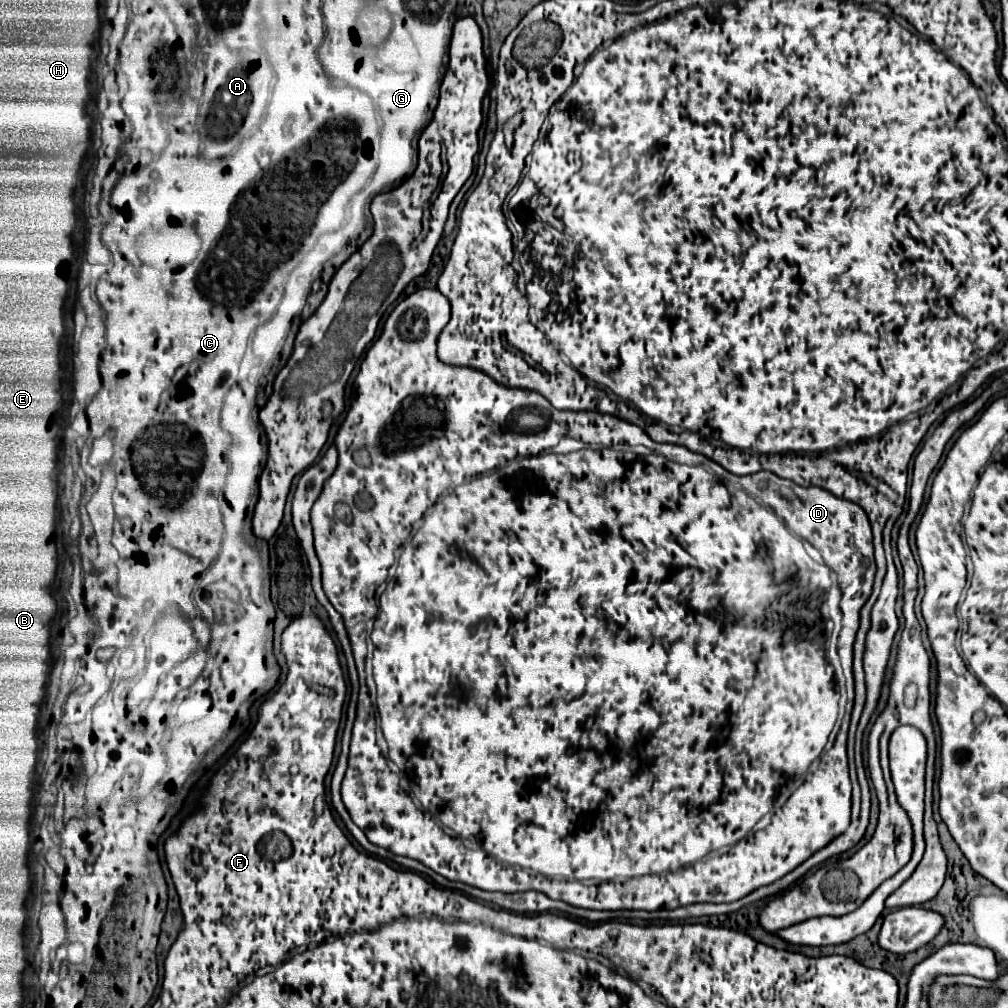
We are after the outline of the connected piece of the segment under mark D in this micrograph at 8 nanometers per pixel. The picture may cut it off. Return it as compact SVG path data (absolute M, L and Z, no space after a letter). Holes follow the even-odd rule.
M422 288L412 292L410 296L406 296L388 316L380 338L370 346L370 350L366 352L362 364L360 364L360 372L356 376L356 402L350 404L350 410L346 412L336 436L334 436L334 444L338 450L338 466L336 472L324 482L324 490L320 494L320 498L316 500L314 508L312 508L312 528L314 528L314 548L318 554L318 560L322 564L322 586L324 592L328 596L328 600L332 602L332 606L342 614L350 642L352 642L352 652L354 652L354 660L356 660L356 668L358 672L360 685L368 686L369 697L373 704L378 704L378 712L374 706L375 719L379 725L382 734L388 742L388 756L390 760L400 766L400 770L406 774L408 782L410 782L410 794L414 794L414 798L418 798L418 802L424 806L426 812L422 812L408 794L404 794L398 788L398 776L392 774L392 770L386 764L386 758L382 758L380 748L376 746L376 734L374 733L374 724L368 726L368 730L364 730L362 735L358 735L356 729L352 729L350 742L350 751L348 756L348 770L346 776L342 780L342 802L346 806L346 810L352 816L352 822L368 836L368 840L380 848L386 848L398 856L408 856L414 860L420 860L422 864L428 864L428 868L432 868L434 872L442 874L448 880L456 880L456 882L464 882L470 886L478 886L482 890L492 890L492 892L524 892L524 890L538 890L544 892L548 896L552 896L552 900L564 900L572 906L580 906L580 908L590 908L590 910L660 910L660 908L678 908L678 906L688 906L688 904L696 904L696 902L734 902L740 900L744 896L748 896L750 892L754 892L760 886L768 886L776 880L780 880L782 876L786 876L788 872L792 872L796 866L800 866L802 862L806 862L814 852L822 850L824 846L828 846L836 836L844 834L848 824L850 824L850 794L852 794L852 784L850 784L850 774L847 757L847 738L850 726L851 711L853 708L855 690L852 662L854 660L854 640L856 640L856 632L860 628L860 610L866 604L866 600L872 594L872 582L874 582L874 572L876 572L876 564L874 564L874 546L872 546L872 528L868 522L866 512L854 504L848 502L844 498L838 498L834 494L830 494L824 488L818 486L810 486L810 488L802 488L796 486L792 480L784 480L778 478L772 472L756 472L750 476L734 476L730 472L726 472L724 468L720 468L716 462L712 462L710 458L690 452L684 446L676 446L676 444L658 444L654 440L648 438L646 432L642 432L636 424L630 424L622 418L616 416L604 416L602 412L572 412L572 410L556 410L550 406L550 402L540 396L538 392L530 392L530 390L520 390L520 388L506 388L502 384L492 382L490 376L486 376L484 372L478 370L470 370L470 368L460 368L460 366L448 366L448 364L440 364L440 360L436 360L436 338L440 334L440 330L448 324L450 320L450 302L448 298L440 292L440 290L430 290L430 288ZM522 412L532 412L532 420L528 422L528 418L520 420ZM564 432L576 440L582 440L584 444L588 444L590 448L580 450L580 452L570 452L564 456L556 456L552 452L552 448L560 442L560 438L564 436ZM720 478L728 478L728 480L736 480L740 482L746 490L728 486L724 480ZM766 480L766 488L760 490L758 486ZM338 502L344 502L346 506L350 506L350 522L340 518L340 510L342 506ZM424 544L438 544L438 548L428 548L428 552L424 552ZM720 560L724 560L724 568L736 568L736 572L740 574L732 574L720 568ZM397 564L396 576L388 582L386 590L382 592L379 602L376 603L376 590L386 581L388 576L388 568ZM826 600L840 600L840 610L842 610L842 632L840 632L840 642L838 642L838 654L843 667L843 676L846 680L846 691L848 695L848 703L846 706L846 714L842 720L842 724L837 732L836 744L832 750L824 751L828 742L828 738L834 729L839 715L839 684L834 678L834 668L830 666L826 658L826 634L831 635L833 629L826 629L824 626L824 616L820 612L822 604L825 605ZM373 618L374 630L372 630L372 641L367 636L366 639L366 620ZM438 818L442 822L442 826L454 830L458 836L450 836L444 832L444 828L434 820Z

